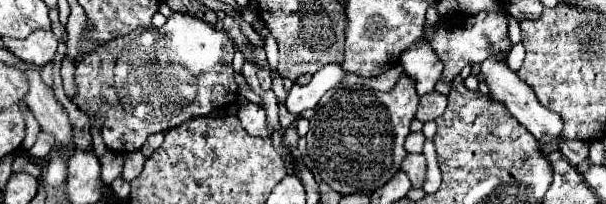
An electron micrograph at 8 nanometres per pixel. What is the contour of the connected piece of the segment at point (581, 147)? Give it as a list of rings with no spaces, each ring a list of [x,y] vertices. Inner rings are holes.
[[[564,140],[564,142],[558,142],[558,152],[562,156],[566,156],[566,160],[572,164],[572,166],[578,166],[582,160],[588,158],[588,142],[582,142],[582,140]]]

